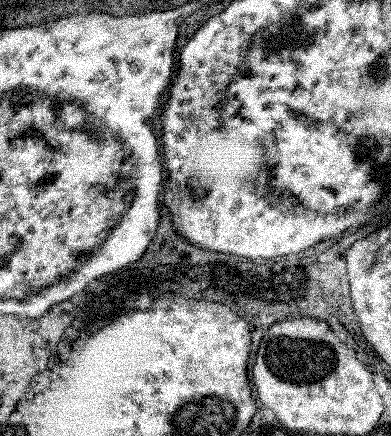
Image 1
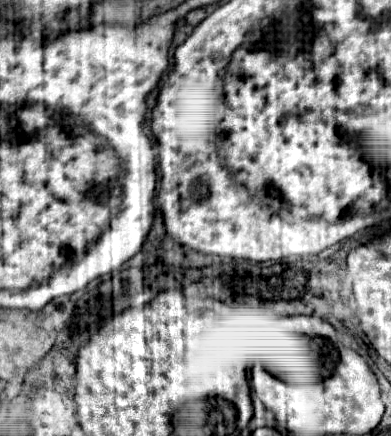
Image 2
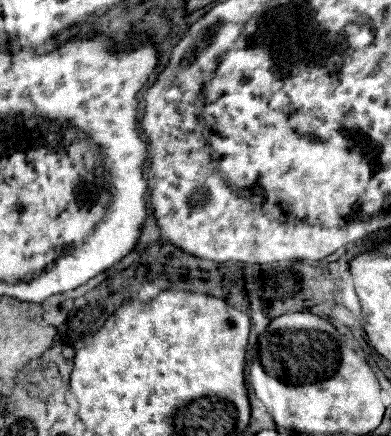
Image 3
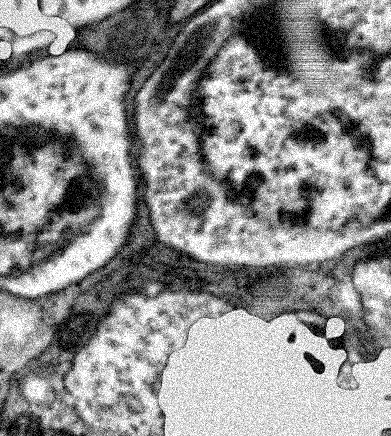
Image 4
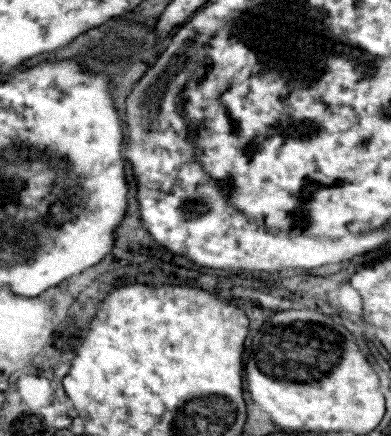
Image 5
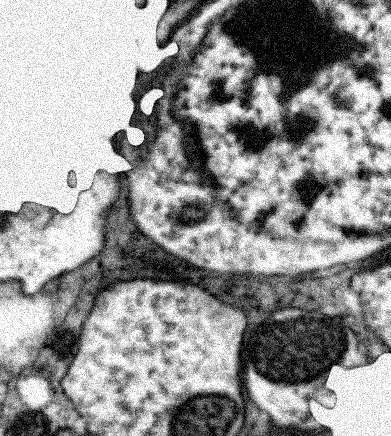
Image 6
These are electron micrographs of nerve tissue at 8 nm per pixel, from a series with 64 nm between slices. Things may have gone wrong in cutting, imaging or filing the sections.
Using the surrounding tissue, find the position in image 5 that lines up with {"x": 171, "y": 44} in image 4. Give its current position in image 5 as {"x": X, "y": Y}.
{"x": 171, "y": 44}

